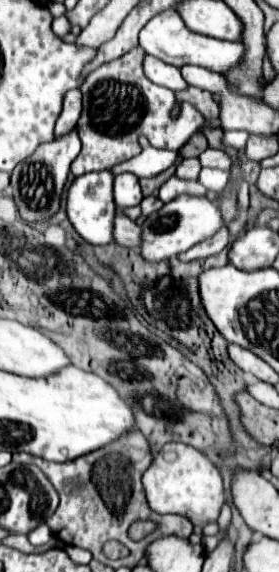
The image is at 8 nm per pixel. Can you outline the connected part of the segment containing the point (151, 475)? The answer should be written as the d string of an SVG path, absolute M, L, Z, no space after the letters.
M169 442L159 450L143 474L143 488L147 502L155 512L187 516L193 526L205 526L207 522L217 520L219 510L225 502L223 478L215 464L193 446L181 442Z

